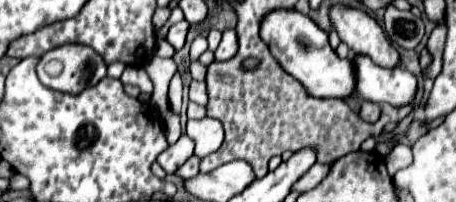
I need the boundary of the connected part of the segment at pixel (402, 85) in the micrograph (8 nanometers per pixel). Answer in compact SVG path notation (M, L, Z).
M354 57L356 93L372 103L390 103L394 107L408 105L416 95L416 77L402 65L398 69L382 69L370 57Z

